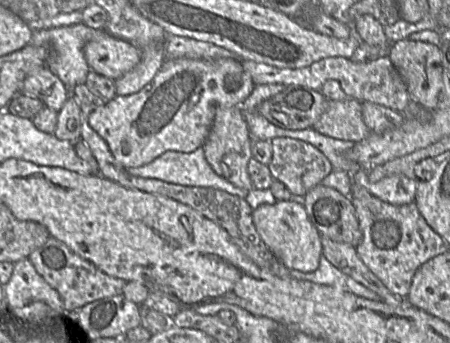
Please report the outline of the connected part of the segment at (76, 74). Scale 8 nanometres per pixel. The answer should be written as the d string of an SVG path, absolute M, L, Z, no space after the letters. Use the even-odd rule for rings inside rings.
M80 23L33 31L31 43L49 48L47 66L66 85L71 96L71 91L77 85L85 84L87 75L91 70L84 55L84 46L87 42L104 37L107 34L109 33L106 30L92 29L85 24Z

